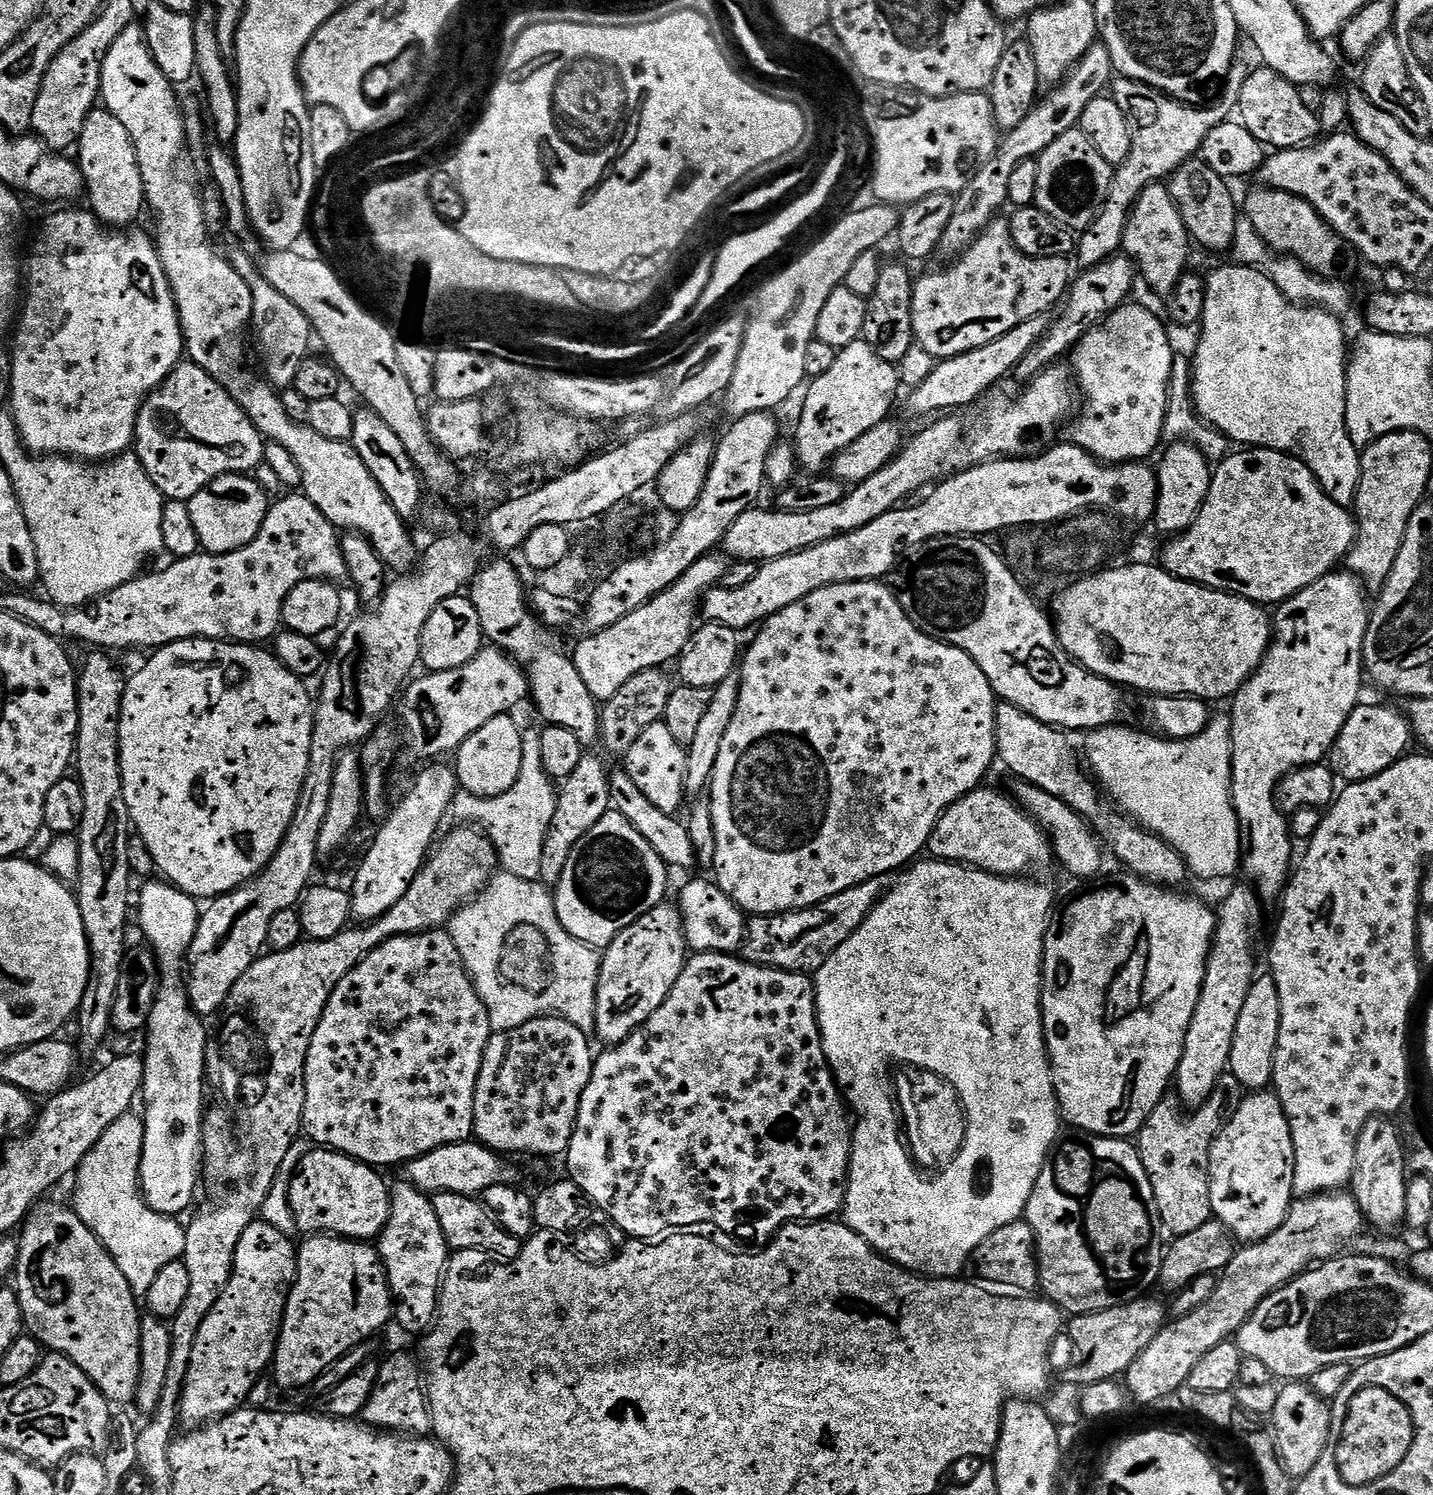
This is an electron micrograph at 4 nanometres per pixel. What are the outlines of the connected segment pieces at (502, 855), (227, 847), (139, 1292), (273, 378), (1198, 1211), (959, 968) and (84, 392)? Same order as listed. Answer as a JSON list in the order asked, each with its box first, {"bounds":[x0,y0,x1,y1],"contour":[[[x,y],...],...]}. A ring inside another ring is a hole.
[{"bounds":[449,728,557,880],"contour":[[[527,728],[521,731],[522,736],[522,763],[518,772],[518,778],[515,779],[514,785],[505,792],[496,796],[476,796],[470,794],[464,789],[459,789],[452,805],[449,808],[451,819],[455,823],[465,824],[468,826],[477,826],[491,838],[492,844],[496,848],[497,857],[503,871],[514,874],[518,878],[527,880],[539,879],[542,866],[542,846],[545,844],[546,834],[548,833],[550,822],[554,818],[554,810],[557,809],[557,789],[552,778],[545,772],[542,766],[542,734],[543,729]]]},{"bounds":[120,640,314,898],"contour":[[[179,640],[165,648],[157,648],[136,673],[127,677],[120,715],[120,765],[126,794],[126,806],[131,827],[144,839],[154,863],[160,867],[159,875],[169,884],[175,884],[193,898],[215,898],[241,888],[260,875],[274,858],[282,838],[294,818],[302,782],[310,766],[311,734],[314,730],[314,696],[308,693],[303,679],[295,676],[276,657],[275,651],[255,644],[234,644],[227,640]]]},{"bounds":[74,1114,186,1297],"contour":[[[129,1114],[118,1118],[102,1138],[86,1154],[75,1173],[76,1204],[74,1210],[82,1222],[102,1242],[114,1258],[118,1270],[126,1274],[137,1297],[147,1297],[154,1278],[162,1266],[181,1259],[186,1246],[185,1225],[174,1216],[155,1212],[144,1200],[140,1190],[140,1159],[144,1141],[144,1121],[139,1115]]]},{"bounds":[220,232,314,390],"contour":[[[232,232],[223,233],[220,242],[224,256],[238,271],[242,280],[250,287],[251,297],[254,298],[253,327],[258,330],[258,346],[264,362],[265,377],[278,390],[289,389],[302,362],[310,354],[310,342],[314,340],[314,329],[307,316],[290,302],[281,291],[270,286],[265,276],[260,272],[257,259],[246,250],[247,245]]]},{"bounds":[1138,1074,1246,1237],"contour":[[[1225,1074],[1216,1084],[1211,1098],[1191,1114],[1186,1114],[1175,1095],[1168,1094],[1158,1102],[1158,1106],[1154,1106],[1154,1114],[1150,1114],[1150,1118],[1146,1118],[1146,1122],[1140,1127],[1138,1147],[1142,1166],[1146,1166],[1146,1174],[1150,1178],[1150,1186],[1154,1186],[1156,1215],[1163,1231],[1165,1228],[1166,1231],[1172,1232],[1173,1237],[1191,1234],[1193,1230],[1199,1230],[1202,1226],[1206,1226],[1206,1222],[1214,1218],[1210,1202],[1210,1178],[1208,1177],[1210,1150],[1216,1137],[1228,1123],[1228,1117],[1235,1114],[1237,1106],[1244,1101],[1245,1095],[1246,1089],[1242,1086],[1242,1082],[1238,1082],[1238,1078],[1230,1074]]]},{"bounds":[814,858,1062,1278],"contour":[[[924,858],[913,863],[904,874],[901,880],[897,879],[884,893],[883,898],[876,903],[876,909],[866,918],[866,922],[862,922],[860,929],[850,934],[850,938],[846,938],[846,942],[842,942],[842,946],[838,946],[838,950],[834,950],[830,958],[826,958],[826,962],[814,976],[816,1017],[820,1023],[820,1039],[824,1042],[824,1053],[829,1066],[832,1067],[832,1075],[846,1085],[846,1100],[854,1113],[852,1157],[848,1167],[848,1189],[844,1195],[842,1220],[875,1252],[885,1256],[893,1264],[899,1264],[909,1272],[929,1278],[956,1278],[967,1269],[976,1247],[986,1242],[986,1238],[990,1238],[994,1230],[1002,1230],[1002,1226],[1010,1226],[1015,1220],[1023,1217],[1030,1202],[1030,1194],[1034,1190],[1034,1182],[1038,1182],[1038,1174],[1042,1174],[1044,1163],[1062,1136],[1060,1133],[1062,1117],[1056,1101],[1048,1048],[1044,1045],[1044,1017],[1040,1011],[1044,935],[1048,933],[1050,917],[1053,915],[1052,892],[1046,885],[1028,880],[1032,878],[996,876],[992,872],[983,872],[980,868],[935,858]],[[888,1060],[912,1060],[912,1064],[928,1064],[928,1068],[944,1072],[944,1076],[948,1076],[948,1080],[952,1080],[952,1084],[956,1084],[956,1088],[964,1092],[964,1104],[968,1104],[968,1116],[972,1116],[972,1132],[968,1132],[968,1149],[964,1152],[964,1192],[940,1192],[940,1188],[928,1188],[928,1184],[920,1184],[920,1176],[912,1172],[912,1166],[916,1166],[912,1160],[920,1160],[932,1166],[938,1162],[950,1162],[948,1158],[956,1152],[962,1139],[962,1106],[955,1102],[954,1092],[946,1084],[928,1074],[908,1072],[904,1078],[900,1078],[900,1082],[906,1082],[908,1096],[906,1102],[902,1100],[904,1110],[898,1112],[898,1118],[900,1128],[906,1122],[907,1130],[910,1130],[903,1132],[901,1136],[892,1124],[892,1104],[888,1104],[888,1080],[884,1080],[884,1072],[888,1072]],[[901,1140],[912,1142],[906,1149],[907,1153],[902,1152]],[[984,1163],[988,1163],[988,1185],[985,1186],[984,1192],[976,1192],[976,1183],[980,1180],[980,1171],[983,1170]]]},{"bounds":[10,211,185,462],"contour":[[[91,211],[56,212],[44,224],[32,253],[26,256],[26,295],[22,300],[22,311],[14,328],[16,341],[11,341],[12,386],[10,389],[10,411],[24,447],[41,456],[70,456],[85,462],[103,462],[120,456],[133,447],[136,439],[136,423],[144,399],[163,384],[164,379],[185,359],[184,331],[176,309],[172,284],[166,278],[160,251],[151,235],[137,230],[113,230],[100,223]]]}]

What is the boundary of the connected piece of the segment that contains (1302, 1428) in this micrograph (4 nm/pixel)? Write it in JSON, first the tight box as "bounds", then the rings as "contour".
{"bounds":[1270,1382,1334,1476],"contour":[[[1288,1382],[1280,1388],[1278,1402],[1274,1402],[1274,1410],[1270,1413],[1270,1428],[1276,1438],[1276,1453],[1289,1476],[1305,1476],[1314,1470],[1314,1466],[1318,1466],[1318,1458],[1322,1458],[1334,1436],[1332,1423],[1331,1407],[1307,1383]]]}

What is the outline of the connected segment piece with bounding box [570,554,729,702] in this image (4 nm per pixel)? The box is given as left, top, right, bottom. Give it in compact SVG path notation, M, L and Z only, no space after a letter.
M706 555L694 562L676 584L658 593L648 604L627 614L608 629L580 636L580 642L576 649L571 649L570 655L578 674L582 674L582 682L586 682L586 690L590 690L596 701L614 698L634 674L642 674L651 668L663 669L668 666L664 664L671 660L673 663L679 657L697 627L705 594L719 585L728 565L729 561L723 555Z

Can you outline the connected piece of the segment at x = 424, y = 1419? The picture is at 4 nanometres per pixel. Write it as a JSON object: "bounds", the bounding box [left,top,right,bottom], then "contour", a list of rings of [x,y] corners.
{"bounds":[362,1352,432,1438],"contour":[[[396,1352],[379,1361],[376,1385],[362,1413],[363,1423],[367,1427],[391,1430],[396,1434],[415,1434],[421,1438],[432,1432],[432,1411],[428,1409],[422,1368],[417,1357],[413,1353],[412,1356],[408,1352]]]}

